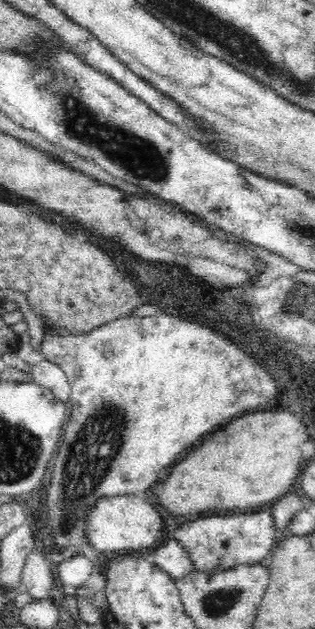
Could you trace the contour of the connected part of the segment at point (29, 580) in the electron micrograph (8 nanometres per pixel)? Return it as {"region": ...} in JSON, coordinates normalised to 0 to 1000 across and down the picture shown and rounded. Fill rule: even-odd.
{"region":[[[117,873],[102,876],[73,905],[67,936],[124,955],[152,951],[165,928],[171,928],[171,921],[165,921],[171,916],[165,916],[162,905],[152,901],[156,895],[133,878]]]}

